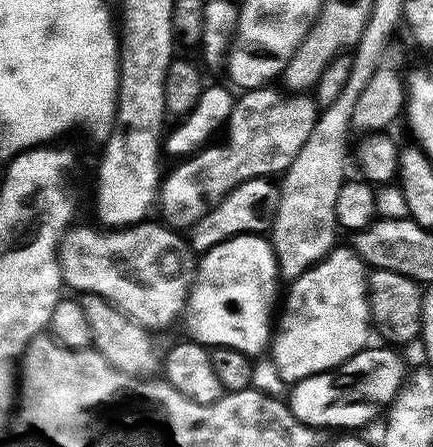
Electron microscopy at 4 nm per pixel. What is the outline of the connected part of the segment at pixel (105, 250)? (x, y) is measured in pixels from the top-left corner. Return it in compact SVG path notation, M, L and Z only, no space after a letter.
M141 221L133 223L130 227L121 227L119 229L99 229L95 231L92 227L76 227L77 225L69 226L65 231L64 236L60 239L60 248L56 251L56 260L60 263L60 278L65 284L68 283L73 287L73 292L89 293L92 295L100 295L107 299L109 303L114 304L119 311L124 311L128 314L135 323L140 323L143 327L149 329L157 329L156 327L168 327L172 322L179 320L183 316L185 306L188 302L188 292L194 282L194 252L190 246L189 240L184 239L179 230L173 229L163 222L155 221L156 223L148 223L149 221Z

